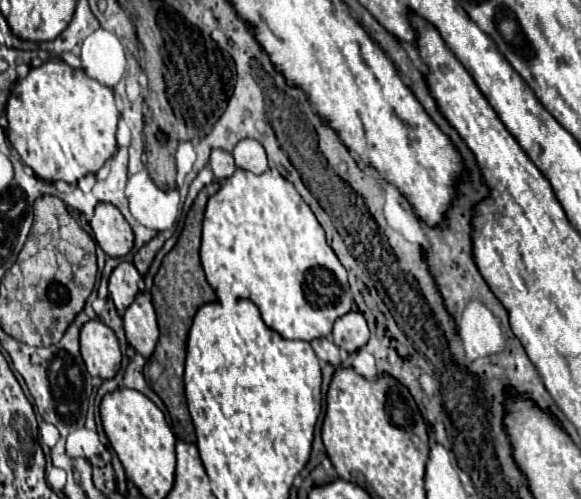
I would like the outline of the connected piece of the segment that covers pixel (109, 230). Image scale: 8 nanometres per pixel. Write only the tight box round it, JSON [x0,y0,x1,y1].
[90,202,134,258]

